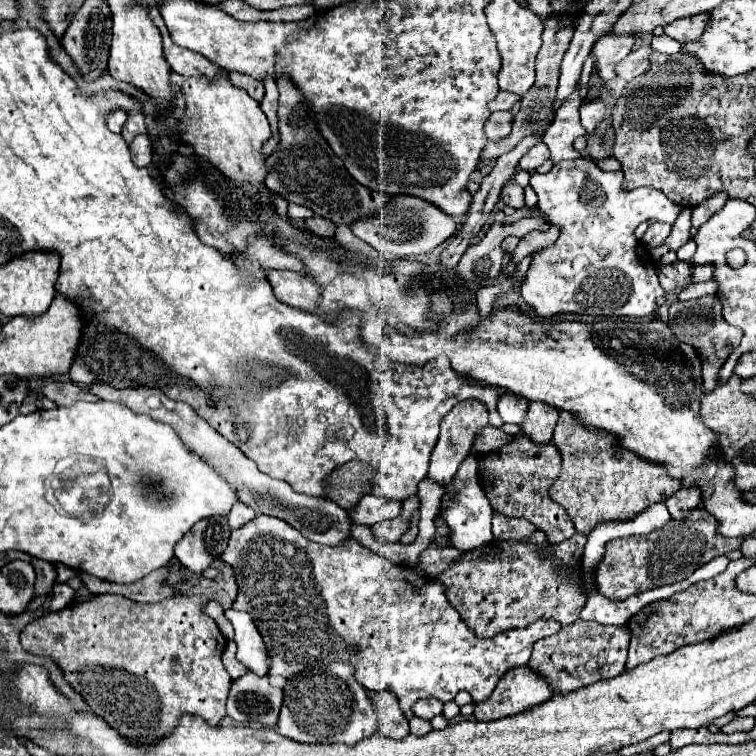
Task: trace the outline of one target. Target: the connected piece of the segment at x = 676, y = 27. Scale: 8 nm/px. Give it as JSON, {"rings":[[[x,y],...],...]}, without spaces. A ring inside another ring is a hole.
{"rings":[[[708,13],[694,15],[694,17],[682,17],[666,25],[664,33],[680,43],[686,43],[686,39],[698,39],[698,35],[702,35],[702,29],[706,27],[706,19],[708,19]]]}

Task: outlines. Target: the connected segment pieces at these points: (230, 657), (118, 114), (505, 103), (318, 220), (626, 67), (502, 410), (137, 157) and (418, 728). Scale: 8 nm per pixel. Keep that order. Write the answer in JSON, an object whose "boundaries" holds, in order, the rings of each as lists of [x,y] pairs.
{"boundaries":[[[[228,641],[228,645],[226,645],[226,651],[224,651],[224,667],[226,667],[226,671],[232,677],[238,677],[238,675],[244,675],[246,673],[246,667],[240,665],[238,659],[236,659],[236,643],[234,641]]],[[[114,111],[114,113],[110,113],[108,115],[108,129],[112,133],[120,133],[122,131],[122,125],[126,123],[126,117],[128,117],[126,111]]],[[[500,91],[498,93],[498,97],[488,105],[488,109],[494,113],[494,111],[510,111],[512,109],[512,105],[516,103],[516,101],[520,101],[522,97],[520,95],[516,95],[516,93],[504,93],[504,91]]],[[[310,217],[306,219],[306,225],[318,237],[334,237],[334,231],[336,231],[336,225],[330,219],[322,219],[322,217]]],[[[640,47],[638,51],[628,53],[618,65],[616,65],[616,75],[622,77],[624,81],[632,81],[634,77],[642,75],[648,71],[648,61],[650,61],[650,47]]],[[[503,395],[496,403],[498,415],[502,417],[504,423],[522,423],[522,419],[526,419],[528,400],[526,398],[513,398],[510,395]]],[[[138,135],[134,137],[132,145],[130,145],[130,153],[132,153],[132,161],[136,167],[148,167],[152,163],[152,143],[148,135]]],[[[412,717],[412,719],[410,719],[410,733],[412,733],[412,735],[426,735],[426,733],[430,733],[430,731],[432,731],[430,721],[424,721],[424,719],[420,719],[420,717]]]]}

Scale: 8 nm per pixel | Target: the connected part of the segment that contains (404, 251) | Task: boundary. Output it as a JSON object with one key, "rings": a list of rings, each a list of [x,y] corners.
{"rings":[[[392,197],[390,205],[378,217],[358,221],[352,225],[352,233],[358,239],[366,241],[374,249],[378,249],[382,257],[388,259],[428,253],[430,249],[438,247],[448,237],[452,237],[454,231],[456,231],[456,223],[452,221],[450,215],[416,197]]]}

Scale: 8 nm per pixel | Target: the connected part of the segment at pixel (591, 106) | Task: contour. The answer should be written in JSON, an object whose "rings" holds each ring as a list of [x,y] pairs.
{"rings":[[[586,101],[582,107],[580,107],[580,121],[582,121],[582,127],[588,131],[588,133],[594,133],[596,127],[600,125],[602,117],[604,117],[604,103],[602,101]]]}

